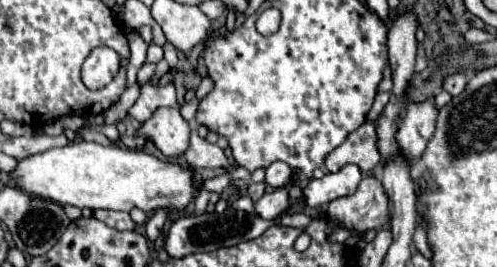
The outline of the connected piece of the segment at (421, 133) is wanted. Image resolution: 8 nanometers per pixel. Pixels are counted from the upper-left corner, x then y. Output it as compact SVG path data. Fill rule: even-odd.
M432 98L414 102L406 108L396 140L400 140L400 148L404 148L404 156L408 156L408 160L416 160L424 154L426 144L436 130L436 118L438 110Z

